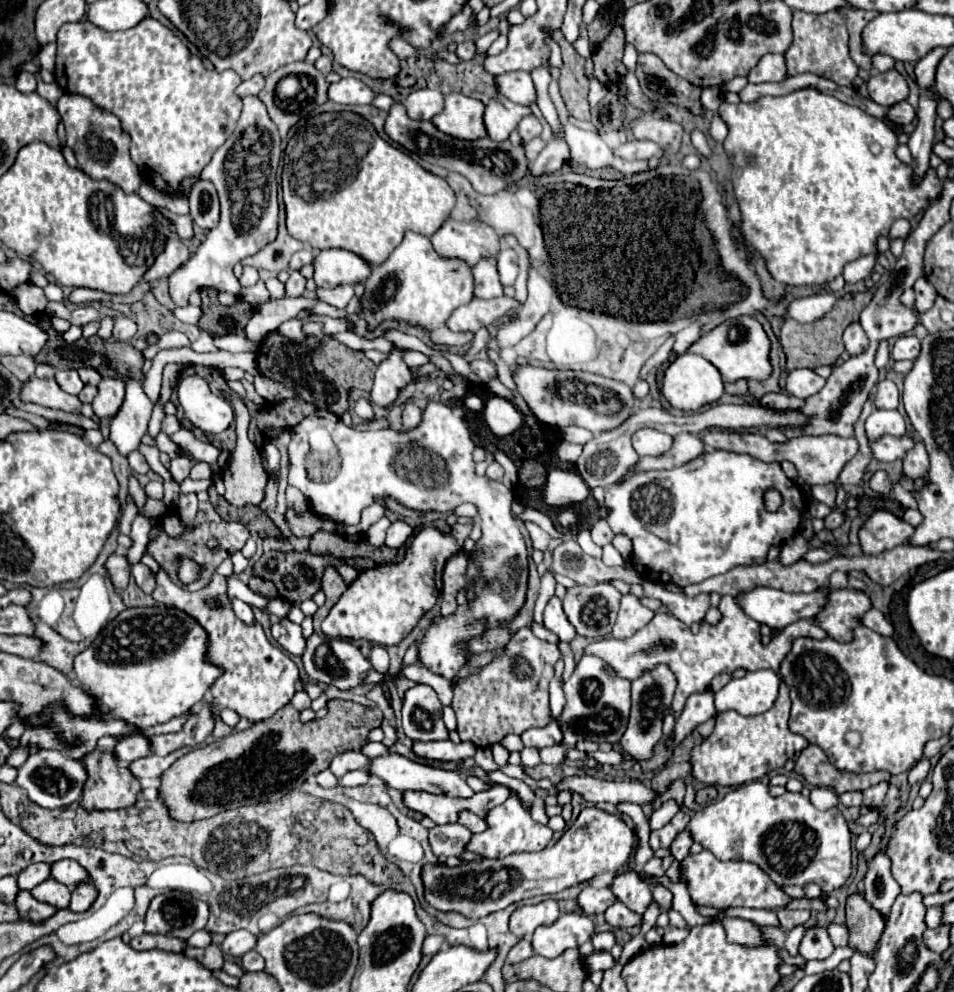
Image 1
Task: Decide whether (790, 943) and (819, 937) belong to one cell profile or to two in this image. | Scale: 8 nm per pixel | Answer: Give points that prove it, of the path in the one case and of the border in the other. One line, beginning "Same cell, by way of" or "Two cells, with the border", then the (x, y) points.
Two cells, with the border (799, 955), (799, 944), (801, 943), (801, 938), (803, 937), (806, 928)

